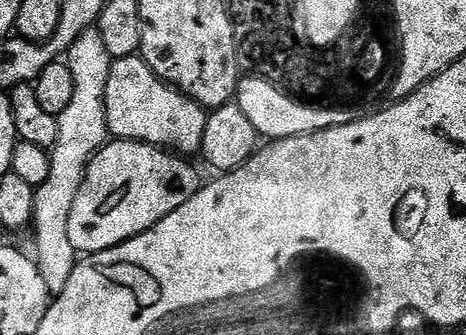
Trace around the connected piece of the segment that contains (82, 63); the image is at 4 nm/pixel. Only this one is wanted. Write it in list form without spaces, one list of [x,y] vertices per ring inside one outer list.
[[[98,30],[86,32],[73,44],[65,58],[73,76],[73,97],[68,109],[57,117],[58,136],[54,148],[50,149],[49,178],[45,178],[45,182],[35,189],[35,205],[31,215],[31,224],[35,228],[33,259],[53,298],[61,295],[65,286],[69,286],[69,278],[77,263],[77,253],[69,238],[69,214],[73,211],[77,190],[81,190],[89,162],[109,140],[105,86],[109,86],[109,70],[113,63]]]

